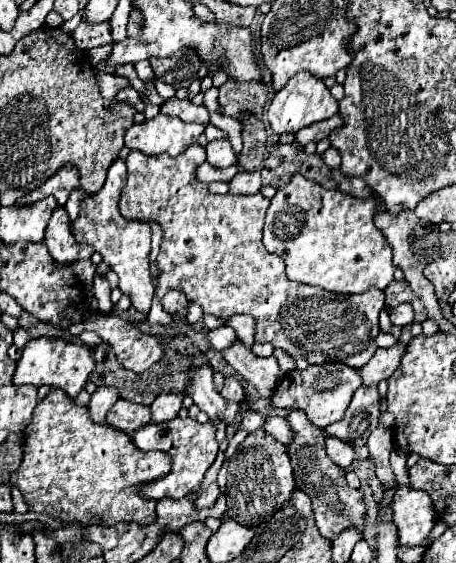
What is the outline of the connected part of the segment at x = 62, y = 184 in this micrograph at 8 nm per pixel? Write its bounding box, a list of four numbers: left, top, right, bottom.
[19,164,81,206]

